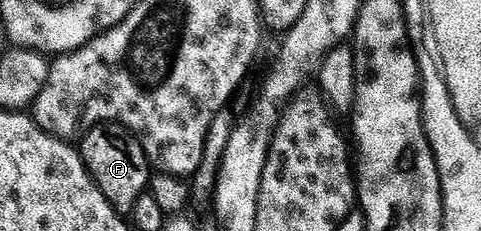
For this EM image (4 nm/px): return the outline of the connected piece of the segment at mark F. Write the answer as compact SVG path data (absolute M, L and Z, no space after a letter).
M103 122L91 128L80 141L80 151L84 166L96 182L100 194L120 214L130 214L134 203L148 192L152 177L152 165L142 149L142 143L131 134L129 128L121 124Z

